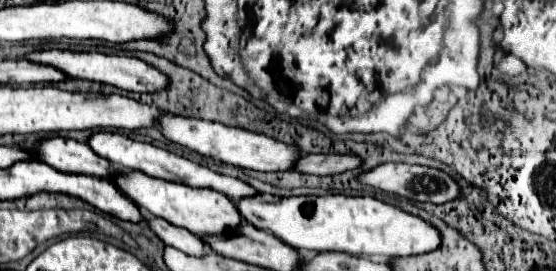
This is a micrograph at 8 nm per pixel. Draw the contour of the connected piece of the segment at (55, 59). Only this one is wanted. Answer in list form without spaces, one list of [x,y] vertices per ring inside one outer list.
[[[43,49],[43,51],[31,51],[23,55],[23,59],[29,59],[39,65],[51,65],[59,71],[63,71],[71,79],[89,79],[89,81],[99,81],[107,85],[115,85],[125,91],[135,91],[135,93],[155,93],[159,87],[167,85],[167,77],[161,75],[155,67],[143,63],[141,59],[135,57],[121,57],[121,55],[105,55],[105,53],[85,53],[85,51],[69,51],[69,49]]]

